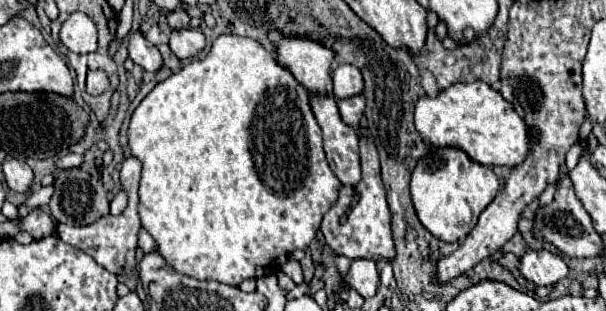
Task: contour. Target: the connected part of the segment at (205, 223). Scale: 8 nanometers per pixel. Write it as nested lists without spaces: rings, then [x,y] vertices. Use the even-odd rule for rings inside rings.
[[[219,35],[213,41],[211,51],[203,59],[191,61],[179,73],[167,77],[165,81],[153,87],[153,91],[139,103],[139,107],[131,115],[129,147],[131,147],[131,153],[143,163],[141,185],[139,185],[139,217],[141,217],[141,225],[155,239],[157,251],[179,273],[185,273],[197,279],[215,279],[227,285],[239,285],[243,279],[249,279],[249,277],[257,279],[257,277],[273,275],[281,271],[281,267],[289,261],[291,251],[305,249],[311,245],[311,241],[315,239],[315,233],[319,231],[323,215],[335,205],[337,193],[341,189],[339,179],[333,175],[325,159],[321,129],[313,117],[313,111],[309,105],[309,93],[305,91],[305,87],[299,85],[287,69],[277,65],[273,61],[273,55],[267,49],[263,49],[261,43],[247,37],[237,37],[237,35]]]

